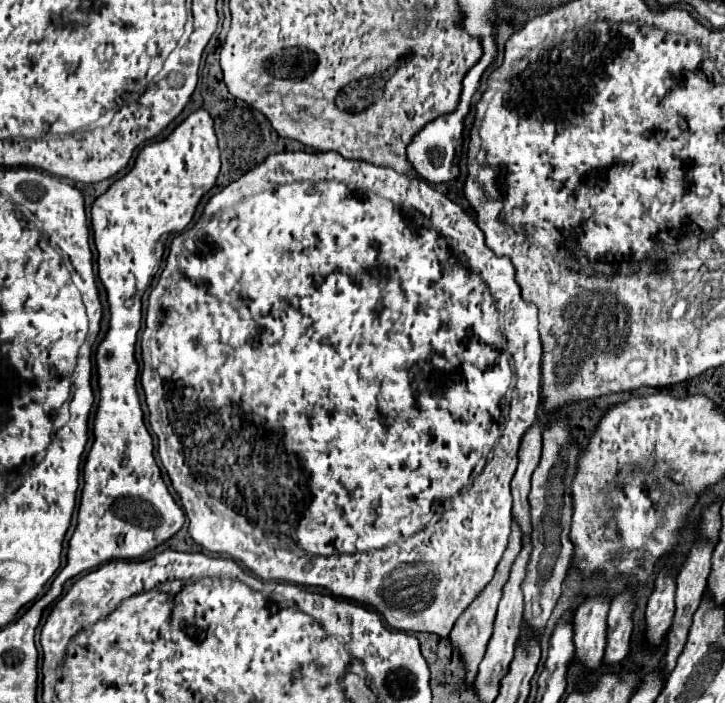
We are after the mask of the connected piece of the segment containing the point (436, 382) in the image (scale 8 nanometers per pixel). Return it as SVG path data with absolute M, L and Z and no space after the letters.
M307 151L273 153L261 165L243 173L237 181L229 183L225 189L215 193L205 205L199 221L191 229L179 233L173 239L169 247L167 265L157 285L149 293L141 349L143 349L143 363L145 363L143 373L141 373L141 387L145 393L147 407L149 407L149 425L159 439L157 453L181 499L181 507L189 519L189 535L197 545L205 547L207 551L215 555L225 555L225 557L231 555L231 559L241 561L259 579L291 581L291 583L299 583L305 587L325 587L337 597L345 597L345 599L353 599L363 605L369 605L377 613L381 613L381 617L393 629L425 631L425 633L435 633L439 637L449 635L459 615L471 605L471 601L483 591L483 587L487 587L487 583L491 581L495 573L495 565L501 561L501 555L507 549L507 539L511 533L511 505L513 505L509 483L517 469L517 453L519 453L521 439L527 433L527 429L533 423L537 423L537 405L539 405L539 395L541 395L541 343L539 343L539 331L537 331L537 309L535 305L523 301L521 289L515 283L515 271L511 267L511 261L505 257L497 257L485 245L483 231L477 227L475 219L469 213L465 213L457 203L447 199L441 191L427 185L421 177L399 175L389 167L377 167L365 161L349 161L349 159L343 159L339 153L307 153Z

